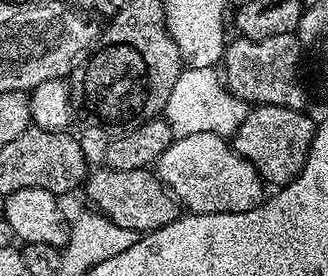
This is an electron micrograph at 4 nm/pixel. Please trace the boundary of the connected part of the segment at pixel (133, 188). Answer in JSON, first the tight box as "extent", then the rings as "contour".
{"extent":[85,169,181,232],"contour":[[[92,169],[85,183],[87,198],[94,209],[113,224],[126,230],[150,232],[165,224],[173,224],[181,217],[181,207],[174,194],[159,181],[158,173],[146,170]]]}

